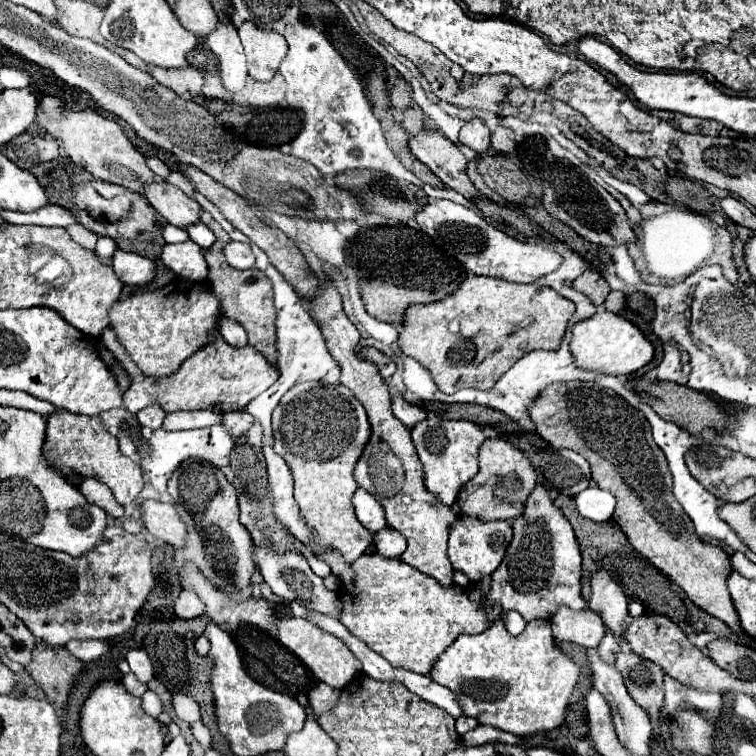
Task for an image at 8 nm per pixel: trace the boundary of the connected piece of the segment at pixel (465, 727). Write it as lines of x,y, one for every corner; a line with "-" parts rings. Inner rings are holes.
462,715
462,717
458,717
458,719
456,719
456,733
458,733
458,735
464,735
466,731
474,729
476,725
478,725
478,721
476,721
476,719

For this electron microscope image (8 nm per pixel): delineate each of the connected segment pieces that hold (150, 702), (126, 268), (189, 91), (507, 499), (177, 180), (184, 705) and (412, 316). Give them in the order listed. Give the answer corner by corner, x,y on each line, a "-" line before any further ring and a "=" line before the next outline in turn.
147,690
141,697
142,709
150,715
150,717
158,717
162,713
162,702
158,695
153,691
=
118,249
114,253
112,265
118,279
128,287
144,287
156,277
156,263
136,253
126,253
=
152,67
152,77
172,89
174,93
178,93
180,97
196,97
202,93
204,87
204,77
198,69
194,67
184,67
184,69
162,69
162,67
=
502,437
486,439
480,447
478,461
480,461
480,471
466,485
462,485
458,493
456,505
460,507
460,513
466,513
468,517
482,517
482,521
518,519
524,513
524,503
528,495
536,487
536,473
530,461
=
172,171
172,173
166,177
166,181
172,183
172,185
176,185
178,189
182,189
186,195
192,195
192,193
194,193
192,183
190,183
182,173
178,173
178,171
=
172,693
172,705
174,705
174,711
176,715
186,721
186,723
192,723
192,721
198,721
200,719
200,711
198,711
198,703
184,695
184,693
=
470,275
466,277
466,281
462,281
462,285
458,285
454,293
450,293
442,301
434,301
428,305
418,303
408,307
402,321
398,345
404,355
414,357
422,367
430,371
434,383
442,393
450,395
464,387
490,389
526,353
534,349
558,349
574,311
574,303
564,299
550,287
538,287
534,283
518,285
504,279

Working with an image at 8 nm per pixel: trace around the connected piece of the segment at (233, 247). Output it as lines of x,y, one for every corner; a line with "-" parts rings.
230,241
224,245
224,257
234,269
250,269
254,267
254,253
250,245
240,243
240,241

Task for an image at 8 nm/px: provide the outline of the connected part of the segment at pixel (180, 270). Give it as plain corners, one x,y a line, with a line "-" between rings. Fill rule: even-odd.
190,239
184,243
166,245
162,251
162,263
186,281
204,281
208,277
202,249

